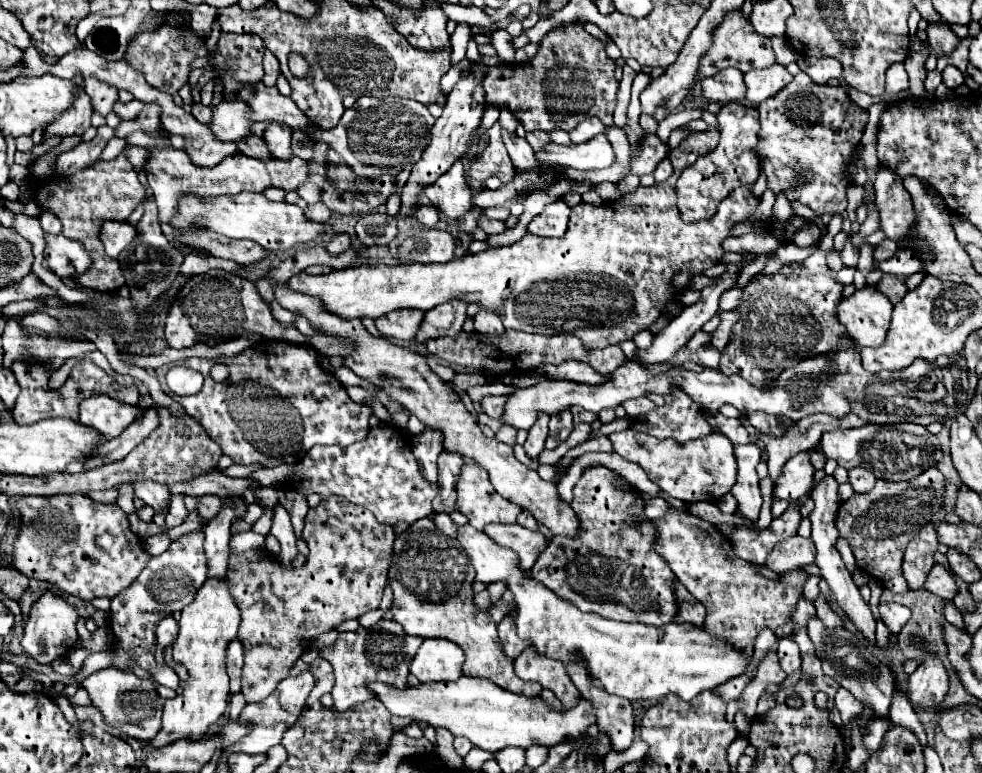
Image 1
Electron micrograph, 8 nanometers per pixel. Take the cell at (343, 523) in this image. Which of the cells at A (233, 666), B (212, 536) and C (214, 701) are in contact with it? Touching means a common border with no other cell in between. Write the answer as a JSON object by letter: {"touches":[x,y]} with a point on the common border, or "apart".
{"A":{"touches":[243,662]},"B":{"touches":[227,565]},"C":{"touches":[236,606]}}

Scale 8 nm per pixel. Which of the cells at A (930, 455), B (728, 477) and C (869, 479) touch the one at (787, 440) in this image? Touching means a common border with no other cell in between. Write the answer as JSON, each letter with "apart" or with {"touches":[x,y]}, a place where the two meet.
{"A":{"touches":[839,429]},"B":"apart","C":"apart"}

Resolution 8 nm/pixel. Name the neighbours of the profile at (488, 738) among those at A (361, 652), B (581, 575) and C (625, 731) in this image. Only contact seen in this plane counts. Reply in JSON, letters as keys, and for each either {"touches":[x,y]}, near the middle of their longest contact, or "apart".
{"A":{"touches":[382,682]},"B":"apart","C":{"touches":[593,707]}}

